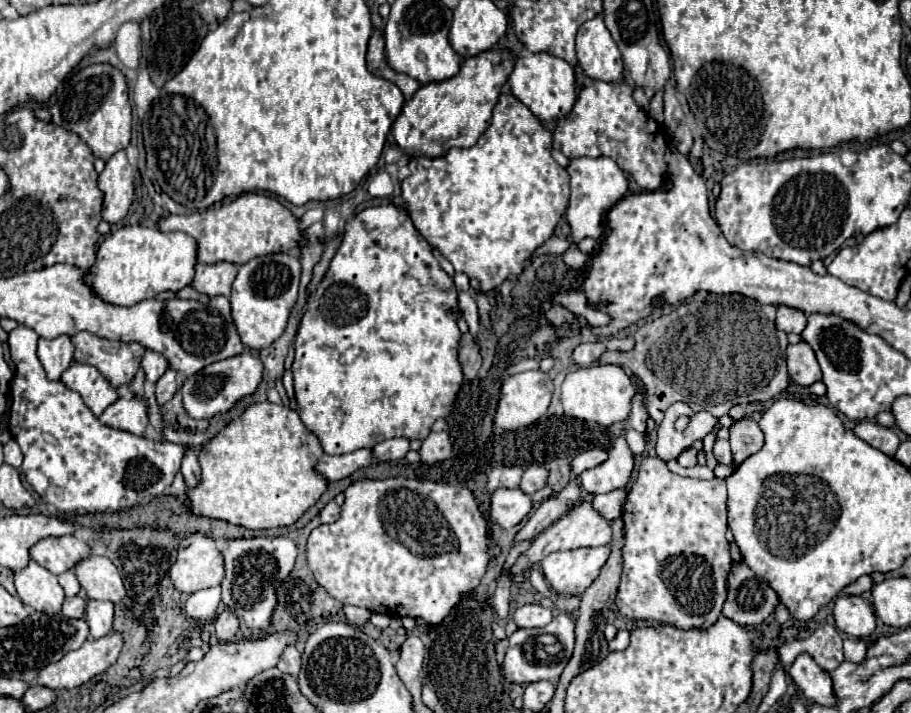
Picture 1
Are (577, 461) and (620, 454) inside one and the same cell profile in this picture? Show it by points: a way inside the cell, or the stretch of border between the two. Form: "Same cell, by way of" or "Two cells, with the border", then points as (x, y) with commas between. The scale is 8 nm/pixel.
Two cells, with the border (578, 478), (587, 469), (592, 469), (606, 461), (608, 450)

